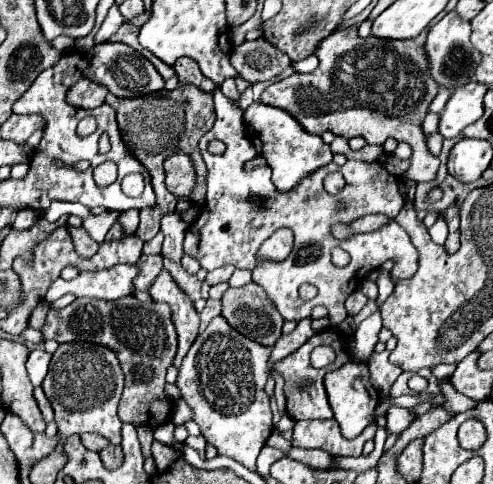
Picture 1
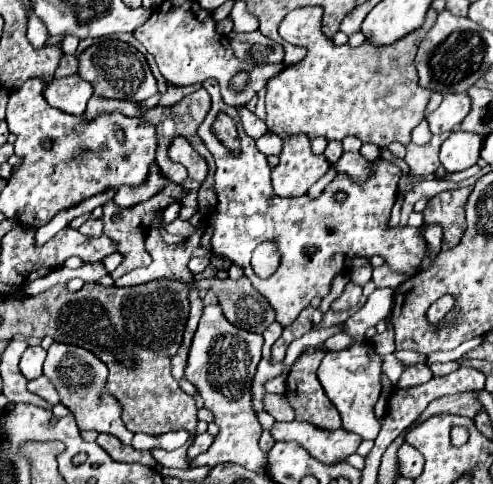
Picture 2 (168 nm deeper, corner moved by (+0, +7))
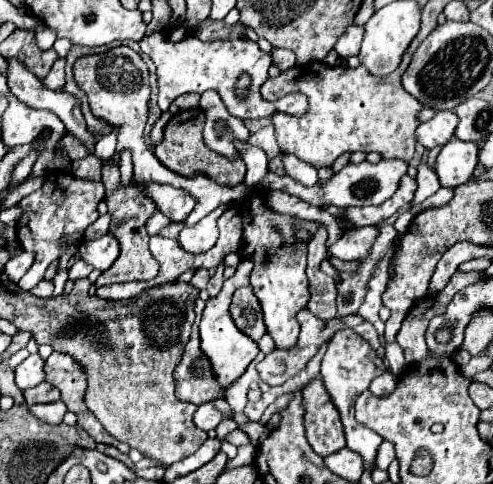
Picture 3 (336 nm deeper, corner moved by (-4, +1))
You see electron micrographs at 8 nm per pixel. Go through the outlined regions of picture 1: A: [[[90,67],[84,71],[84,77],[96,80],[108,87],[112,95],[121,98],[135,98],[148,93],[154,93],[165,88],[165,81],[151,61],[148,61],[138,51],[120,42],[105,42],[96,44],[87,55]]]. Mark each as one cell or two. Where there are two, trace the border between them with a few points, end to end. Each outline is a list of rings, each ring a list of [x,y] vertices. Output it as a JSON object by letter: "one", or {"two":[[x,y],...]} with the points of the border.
{"A":"one"}

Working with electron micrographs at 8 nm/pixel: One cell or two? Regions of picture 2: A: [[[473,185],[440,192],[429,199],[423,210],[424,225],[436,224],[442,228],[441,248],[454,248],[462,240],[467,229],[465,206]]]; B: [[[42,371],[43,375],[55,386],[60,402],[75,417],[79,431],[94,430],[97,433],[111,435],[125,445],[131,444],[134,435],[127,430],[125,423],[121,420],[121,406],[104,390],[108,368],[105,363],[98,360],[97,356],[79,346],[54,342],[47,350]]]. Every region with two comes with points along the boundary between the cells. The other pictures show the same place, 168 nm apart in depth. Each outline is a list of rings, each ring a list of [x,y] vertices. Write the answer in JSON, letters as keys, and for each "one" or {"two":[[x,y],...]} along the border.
{"A":"one","B":"one"}

